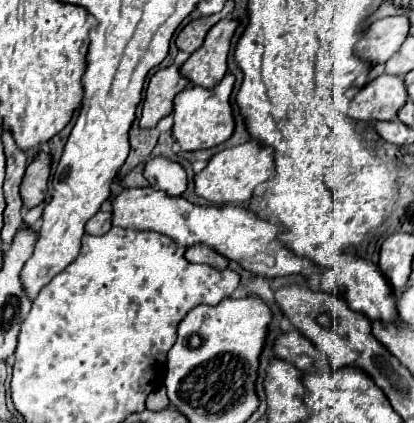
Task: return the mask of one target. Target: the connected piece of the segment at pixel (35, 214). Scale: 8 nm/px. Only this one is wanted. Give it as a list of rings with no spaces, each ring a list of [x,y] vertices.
[[[46,198],[42,204],[38,204],[38,206],[34,206],[34,208],[30,208],[26,214],[24,214],[24,224],[30,224],[30,226],[36,226],[38,222],[40,222],[40,218],[42,218],[42,210],[44,210],[44,206],[48,204],[48,200],[50,198]]]

